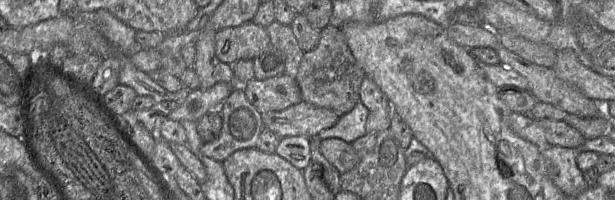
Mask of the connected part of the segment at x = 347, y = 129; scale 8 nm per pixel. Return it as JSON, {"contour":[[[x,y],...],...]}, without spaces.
{"contour":[[[359,100],[355,107],[342,115],[333,127],[320,131],[317,137],[321,140],[340,138],[352,143],[367,134],[366,121],[369,113],[368,108]]]}

